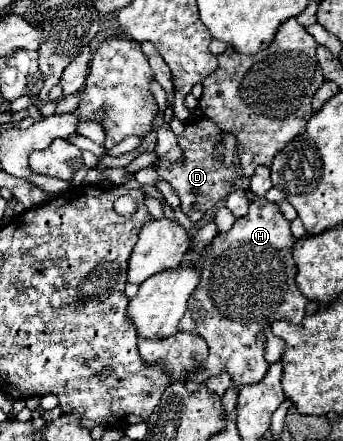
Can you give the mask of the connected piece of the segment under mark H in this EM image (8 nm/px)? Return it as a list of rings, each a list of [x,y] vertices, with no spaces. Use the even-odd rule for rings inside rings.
[[[265,197],[253,199],[249,205],[249,213],[245,217],[237,219],[235,225],[227,233],[217,233],[211,247],[207,247],[207,251],[203,253],[203,257],[199,261],[201,281],[187,303],[187,311],[185,311],[183,319],[179,321],[179,329],[195,331],[209,345],[209,355],[207,355],[203,367],[189,377],[191,381],[203,383],[207,377],[217,375],[221,371],[227,371],[239,387],[257,383],[259,379],[263,379],[263,375],[267,373],[267,367],[269,367],[269,363],[263,357],[265,329],[279,319],[299,323],[305,317],[307,297],[299,291],[299,287],[295,283],[297,265],[291,255],[293,243],[295,243],[295,237],[289,229],[289,221],[283,217],[279,205],[267,201]]]

